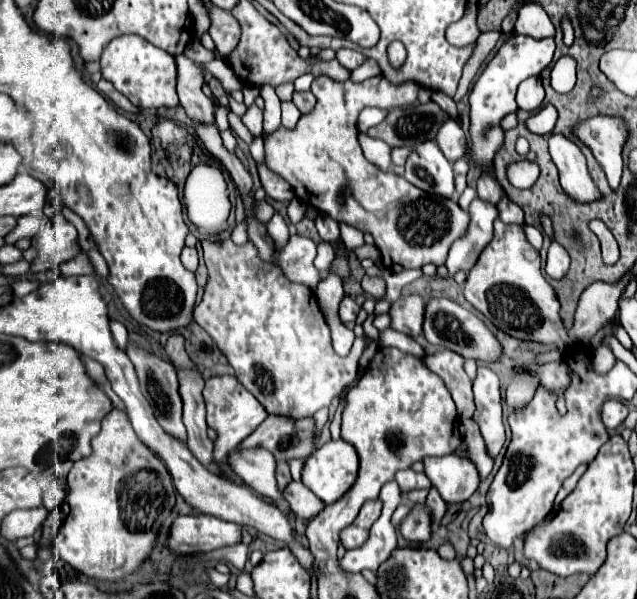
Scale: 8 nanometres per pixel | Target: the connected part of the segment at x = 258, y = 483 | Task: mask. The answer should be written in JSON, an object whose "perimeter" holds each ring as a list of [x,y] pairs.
{"perimeter":[[[250,449],[244,453],[230,453],[226,459],[230,461],[232,471],[236,471],[246,481],[246,485],[262,495],[278,499],[278,509],[282,513],[290,513],[290,507],[286,505],[276,487],[276,459],[270,451]]]}

